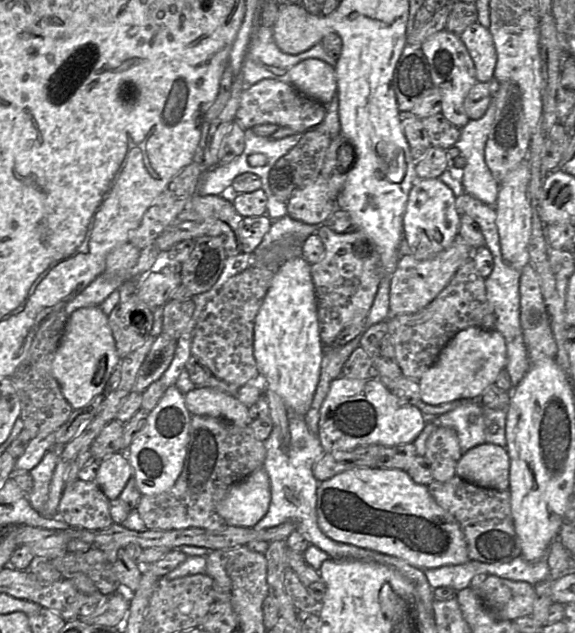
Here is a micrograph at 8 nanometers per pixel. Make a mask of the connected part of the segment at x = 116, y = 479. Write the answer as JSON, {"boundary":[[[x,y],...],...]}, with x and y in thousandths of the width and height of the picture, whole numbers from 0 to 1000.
{"boundary":[[[202,714],[172,728],[169,766],[190,790],[207,787],[228,754],[231,739],[216,714]]]}

